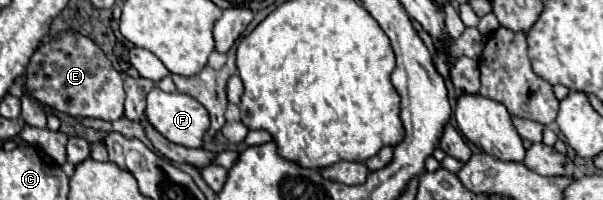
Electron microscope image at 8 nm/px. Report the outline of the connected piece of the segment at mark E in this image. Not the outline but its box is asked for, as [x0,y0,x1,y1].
[26,31,124,121]

